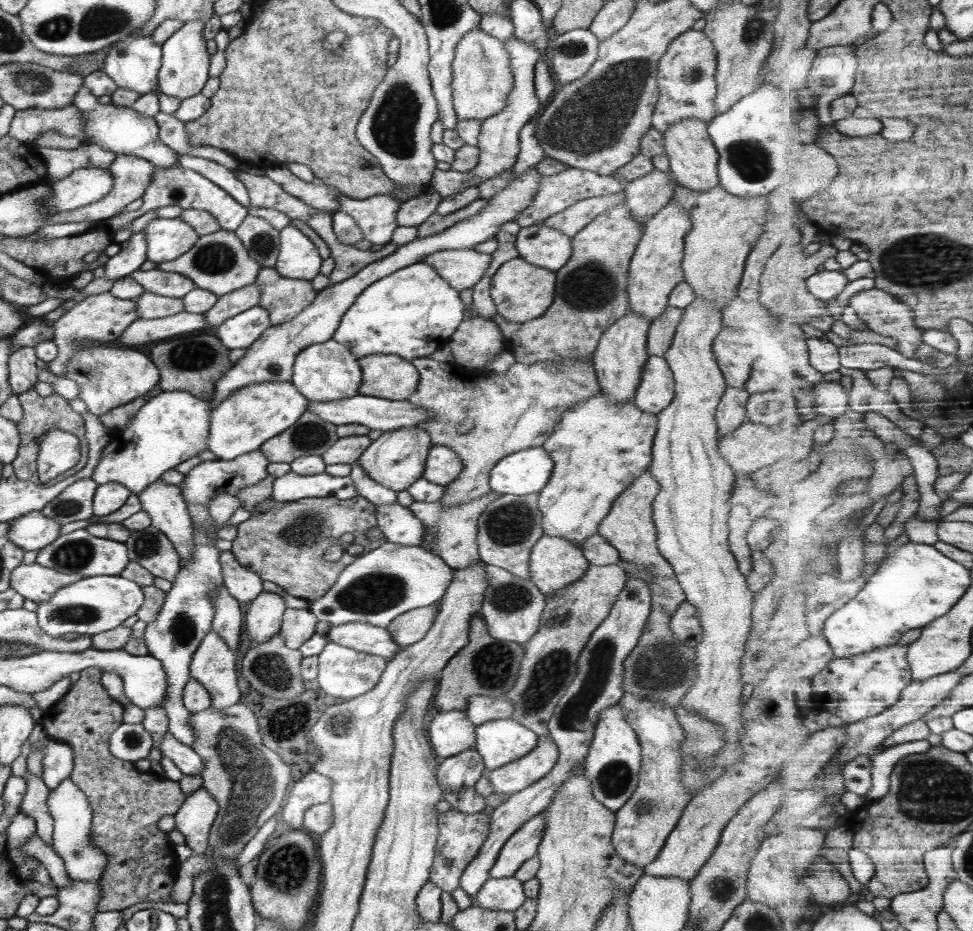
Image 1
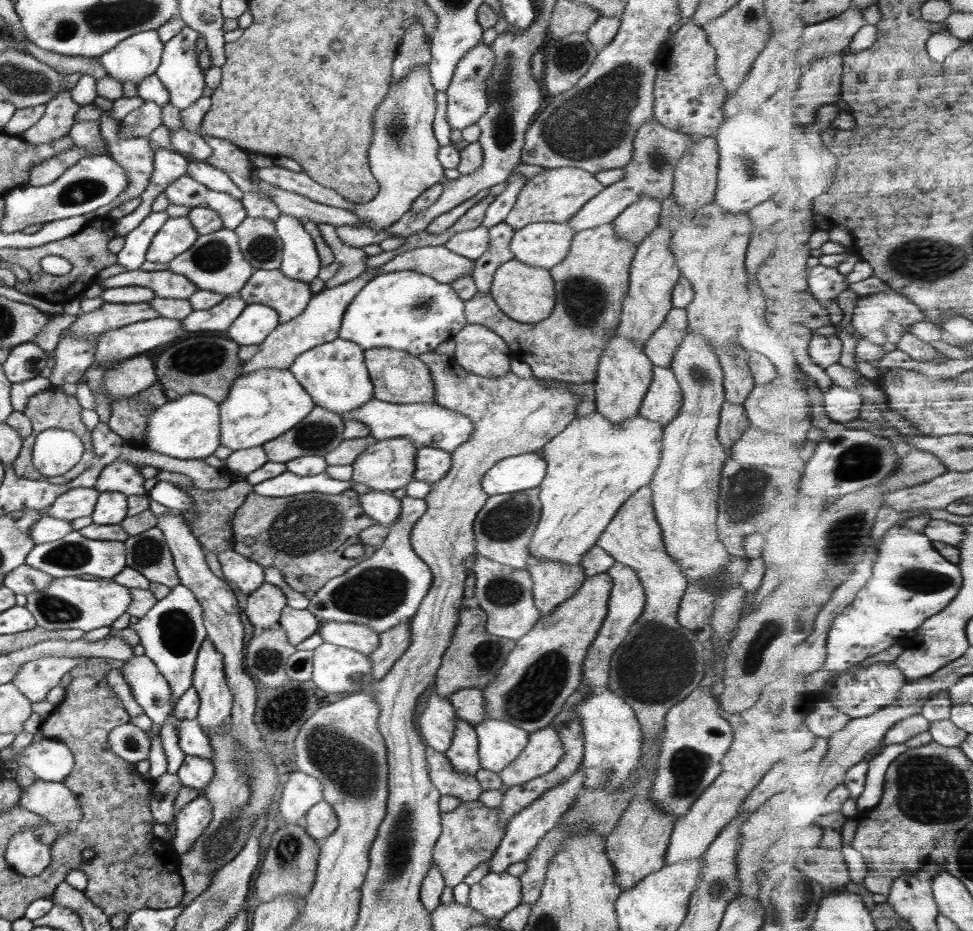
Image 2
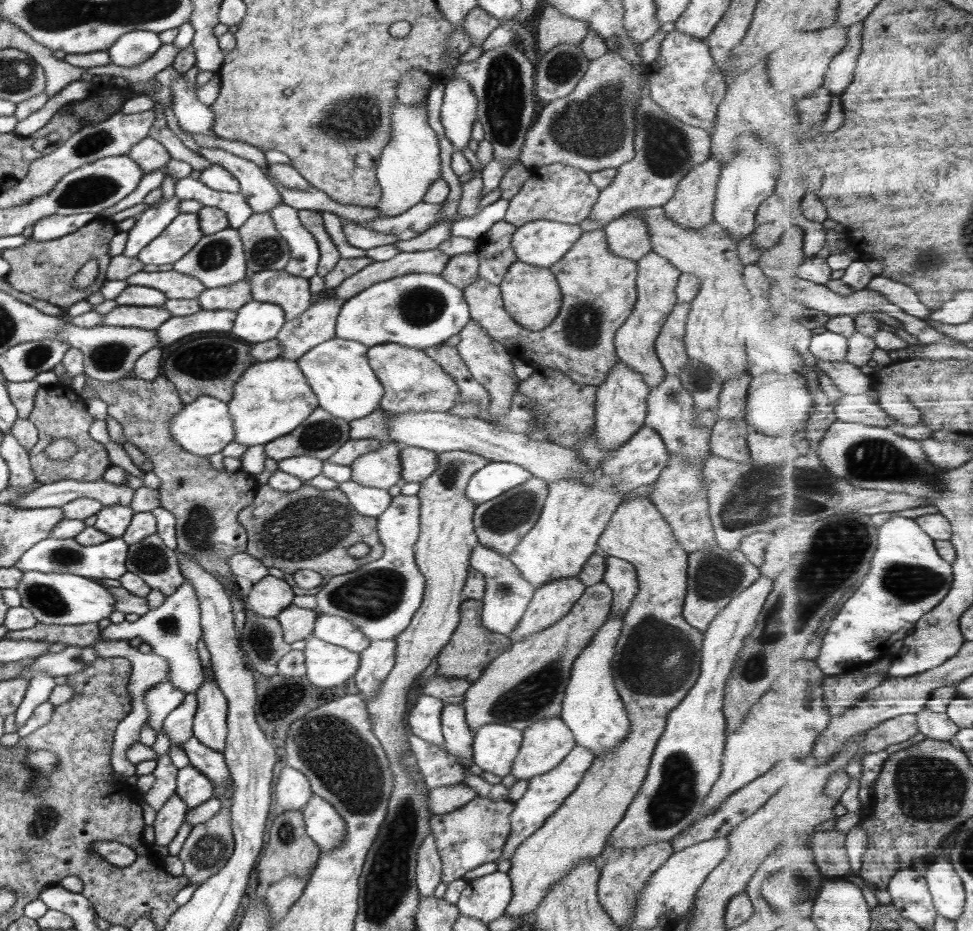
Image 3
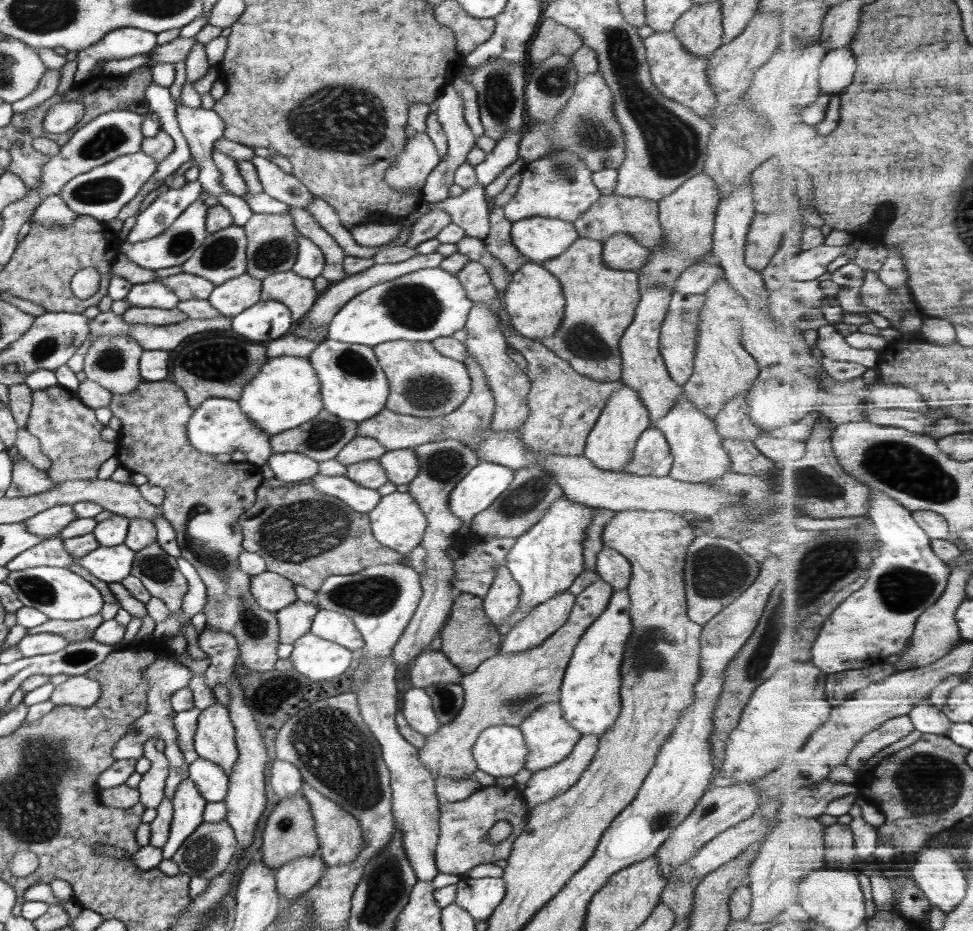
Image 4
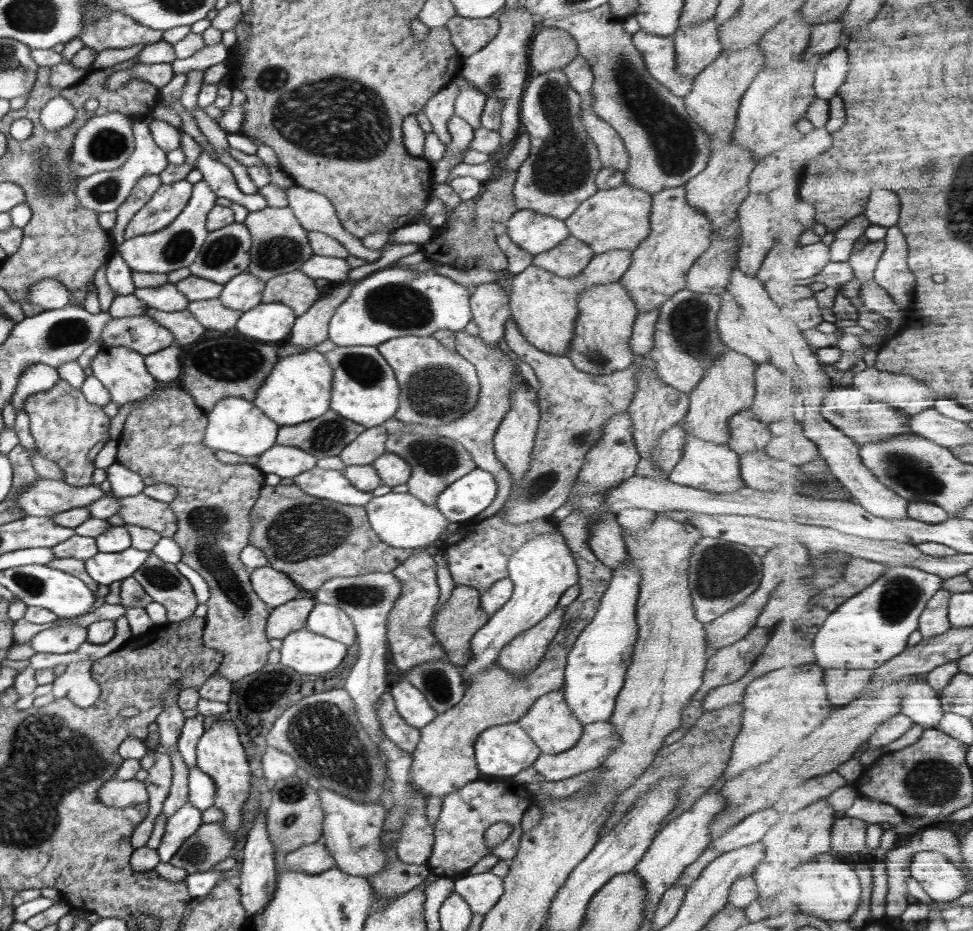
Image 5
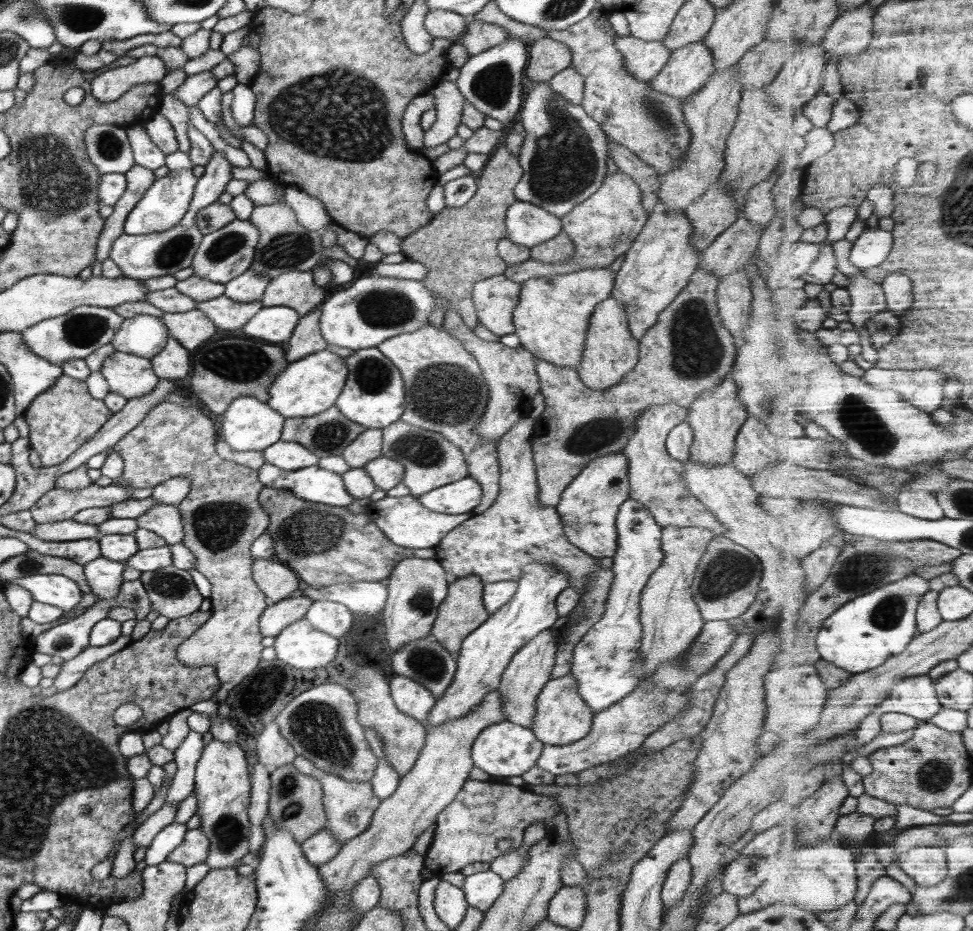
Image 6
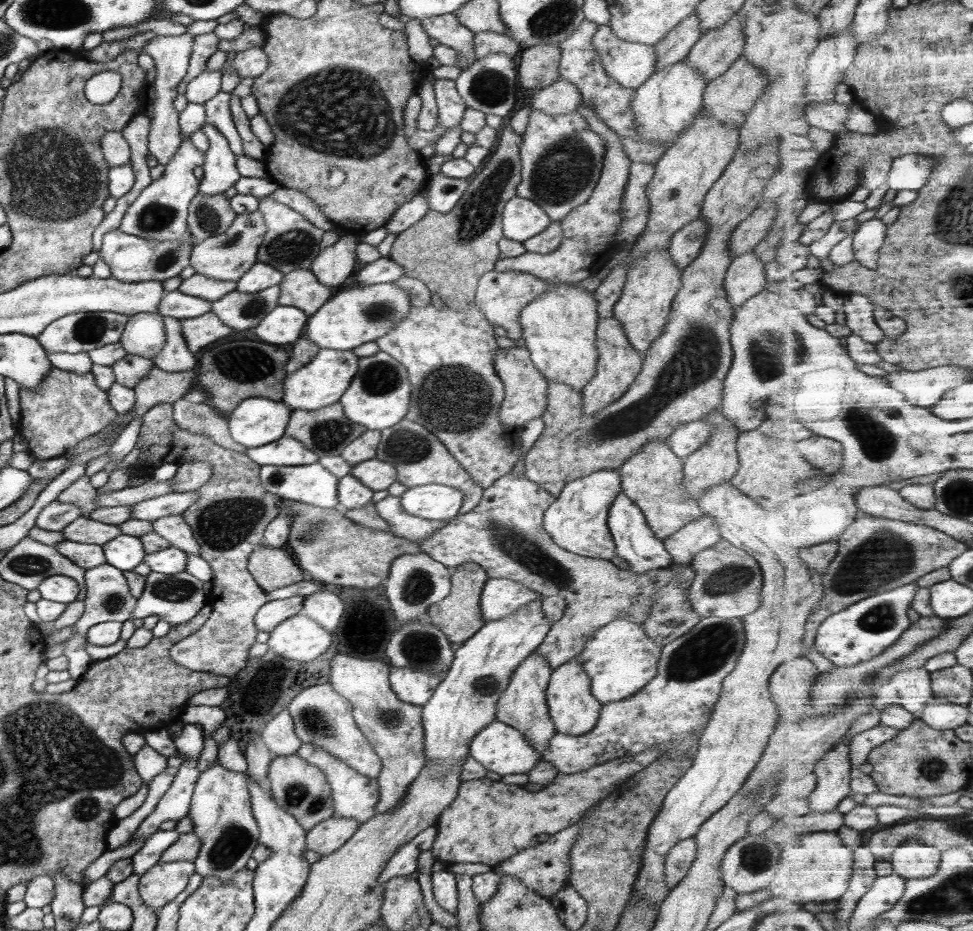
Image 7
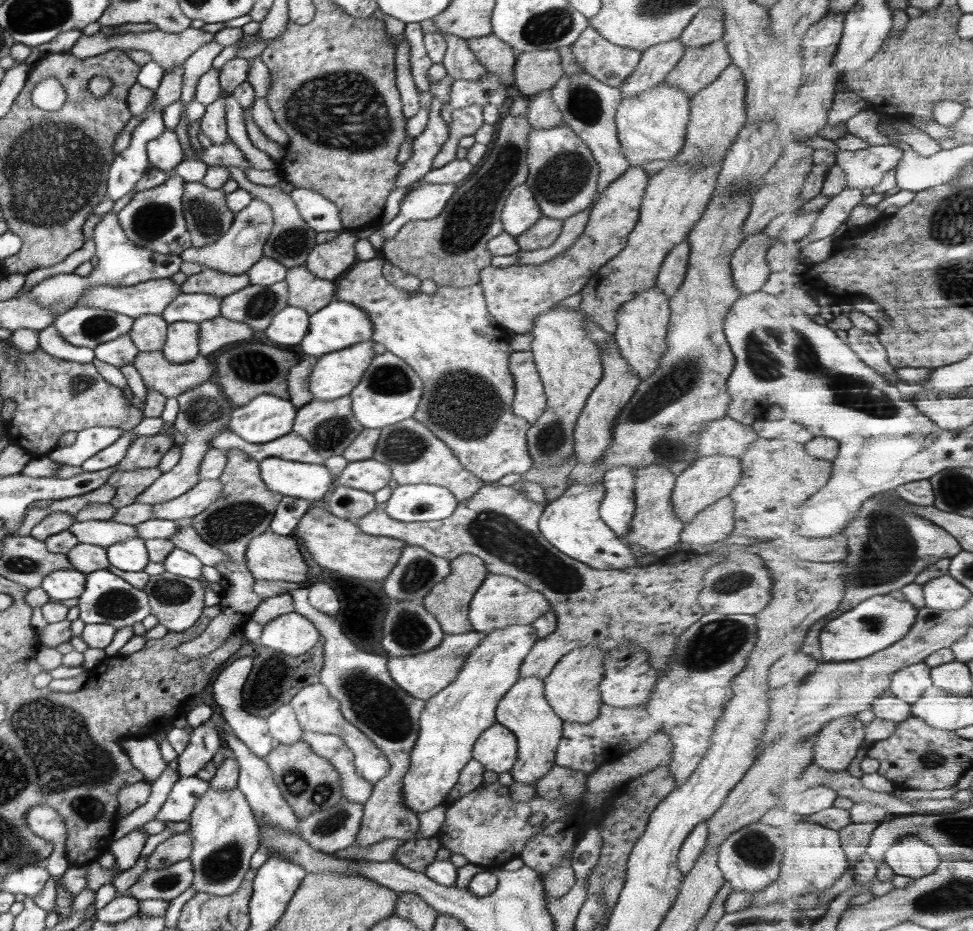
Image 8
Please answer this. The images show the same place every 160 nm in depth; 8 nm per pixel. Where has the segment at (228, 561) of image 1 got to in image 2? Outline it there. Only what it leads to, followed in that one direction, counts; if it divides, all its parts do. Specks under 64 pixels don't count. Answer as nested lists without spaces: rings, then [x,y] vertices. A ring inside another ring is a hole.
[[[226,550],[218,555],[224,578],[232,588],[237,588],[242,594],[250,595],[264,583],[264,568],[248,558]]]

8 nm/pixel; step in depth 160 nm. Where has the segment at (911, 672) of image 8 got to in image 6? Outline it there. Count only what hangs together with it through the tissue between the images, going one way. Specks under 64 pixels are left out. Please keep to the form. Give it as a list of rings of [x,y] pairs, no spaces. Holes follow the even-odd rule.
[[[918,675],[898,683],[876,712],[880,716],[886,713],[909,714],[922,722],[928,722],[943,708],[934,678]]]

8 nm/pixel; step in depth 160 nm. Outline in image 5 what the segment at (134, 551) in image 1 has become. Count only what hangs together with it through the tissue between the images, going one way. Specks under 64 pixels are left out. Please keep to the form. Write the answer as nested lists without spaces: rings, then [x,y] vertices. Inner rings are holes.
[[[150,552],[146,563],[134,572],[133,578],[143,586],[152,601],[166,608],[168,622],[182,622],[194,616],[198,604],[193,586],[178,573],[174,564],[162,562]]]

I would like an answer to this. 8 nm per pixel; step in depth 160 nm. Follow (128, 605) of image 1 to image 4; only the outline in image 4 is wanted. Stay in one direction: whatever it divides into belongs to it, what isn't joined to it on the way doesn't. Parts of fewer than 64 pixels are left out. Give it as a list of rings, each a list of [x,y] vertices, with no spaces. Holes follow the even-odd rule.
[[[40,566],[36,568],[26,568],[18,572],[11,572],[6,578],[6,584],[12,587],[12,591],[23,606],[34,608],[42,614],[46,614],[50,620],[80,620],[90,616],[101,614],[104,602],[102,594],[92,583],[88,583],[83,577],[70,571],[67,568],[52,568],[48,566]]]

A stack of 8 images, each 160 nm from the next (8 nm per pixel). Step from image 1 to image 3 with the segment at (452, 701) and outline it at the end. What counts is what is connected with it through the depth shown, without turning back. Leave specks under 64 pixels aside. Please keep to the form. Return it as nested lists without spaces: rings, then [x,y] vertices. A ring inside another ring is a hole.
[[[466,600],[460,604],[460,620],[456,630],[452,633],[450,640],[445,644],[445,647],[437,654],[438,660],[438,676],[442,678],[460,678],[466,679],[469,683],[477,681],[478,677],[482,676],[482,672],[495,660],[497,656],[500,656],[503,652],[506,652],[512,644],[509,637],[492,632],[483,625],[481,619],[483,603],[478,600]]]

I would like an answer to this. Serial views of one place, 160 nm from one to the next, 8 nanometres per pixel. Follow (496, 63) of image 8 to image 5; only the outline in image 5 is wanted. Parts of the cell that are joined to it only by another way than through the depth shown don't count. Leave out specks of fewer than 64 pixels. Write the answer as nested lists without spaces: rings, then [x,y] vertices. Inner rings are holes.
[[[453,16],[447,23],[451,41],[461,57],[470,57],[479,52],[499,31],[499,20],[492,17],[464,18]]]

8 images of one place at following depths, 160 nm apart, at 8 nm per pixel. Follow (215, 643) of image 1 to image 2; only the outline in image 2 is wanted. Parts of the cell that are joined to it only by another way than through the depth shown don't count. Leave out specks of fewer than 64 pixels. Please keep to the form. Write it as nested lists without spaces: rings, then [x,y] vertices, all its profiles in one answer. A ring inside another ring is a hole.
[[[208,639],[203,640],[199,648],[193,684],[200,699],[196,719],[210,736],[219,732],[223,722],[231,716],[233,692],[226,683],[223,654]]]

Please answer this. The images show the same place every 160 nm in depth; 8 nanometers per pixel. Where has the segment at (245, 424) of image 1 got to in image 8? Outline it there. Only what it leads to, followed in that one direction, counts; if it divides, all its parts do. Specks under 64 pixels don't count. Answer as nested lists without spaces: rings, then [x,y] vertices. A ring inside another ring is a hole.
[[[370,339],[319,357],[309,376],[313,399],[334,400],[348,396],[375,358],[374,343]]]

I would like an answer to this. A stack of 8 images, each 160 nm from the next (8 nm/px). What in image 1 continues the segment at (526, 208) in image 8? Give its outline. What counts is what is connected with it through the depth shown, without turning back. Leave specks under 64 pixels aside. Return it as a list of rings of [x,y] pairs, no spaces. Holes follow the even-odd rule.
[[[542,223],[522,227],[515,242],[519,256],[528,264],[560,270],[572,254],[571,238]]]

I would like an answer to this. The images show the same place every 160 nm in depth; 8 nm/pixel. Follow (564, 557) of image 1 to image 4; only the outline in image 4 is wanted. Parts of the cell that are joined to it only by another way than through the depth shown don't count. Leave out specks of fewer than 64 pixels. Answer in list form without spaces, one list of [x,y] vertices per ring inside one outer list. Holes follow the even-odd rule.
[[[568,590],[538,604],[504,635],[499,652],[516,654],[538,646],[568,620],[575,601]]]

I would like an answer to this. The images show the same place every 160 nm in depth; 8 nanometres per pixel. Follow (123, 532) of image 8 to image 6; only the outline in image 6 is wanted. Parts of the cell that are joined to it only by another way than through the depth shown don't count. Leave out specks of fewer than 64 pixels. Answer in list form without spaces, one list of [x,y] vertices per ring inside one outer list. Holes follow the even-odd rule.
[[[74,519],[37,524],[30,536],[46,542],[69,542],[82,539],[100,539],[100,532],[93,524],[79,523]]]

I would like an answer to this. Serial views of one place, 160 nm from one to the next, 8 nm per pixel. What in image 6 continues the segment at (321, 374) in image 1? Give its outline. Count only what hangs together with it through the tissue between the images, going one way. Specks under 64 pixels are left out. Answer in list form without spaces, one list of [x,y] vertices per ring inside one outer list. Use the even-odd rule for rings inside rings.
[[[378,347],[356,350],[345,358],[348,374],[334,406],[355,423],[366,429],[384,429],[396,422],[405,409],[405,384],[396,365]]]

